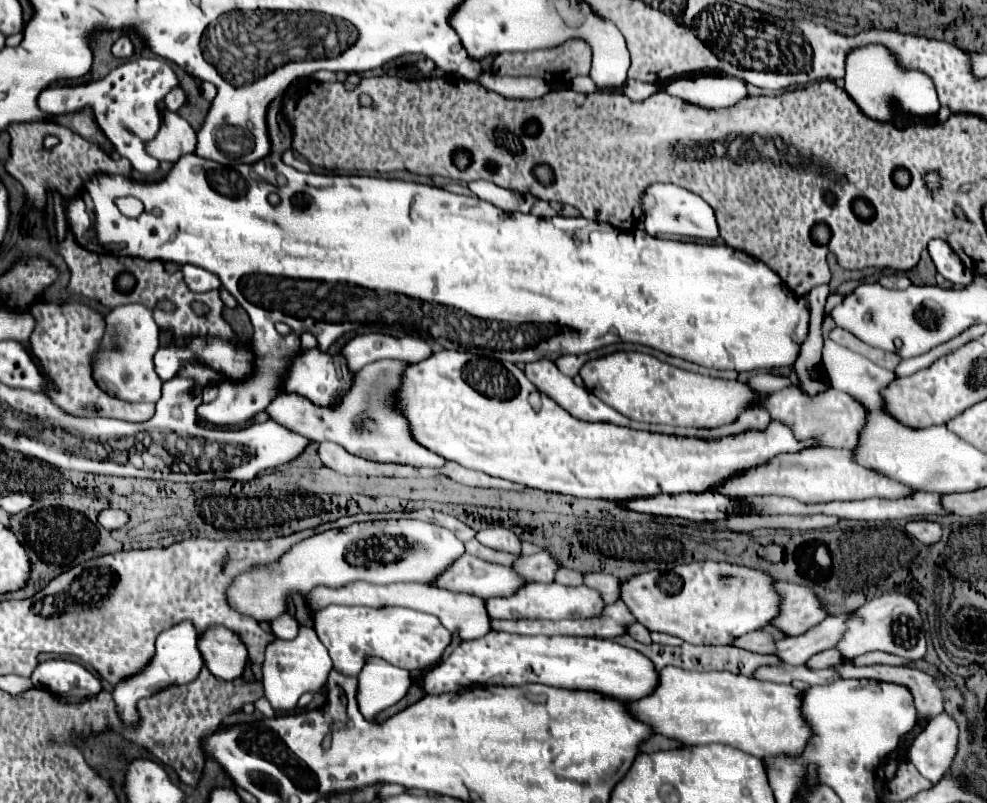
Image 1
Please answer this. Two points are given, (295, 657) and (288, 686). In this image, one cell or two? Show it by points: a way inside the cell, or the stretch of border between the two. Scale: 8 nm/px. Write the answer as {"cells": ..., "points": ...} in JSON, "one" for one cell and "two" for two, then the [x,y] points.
{"cells":"one","points":[[292,680]]}

